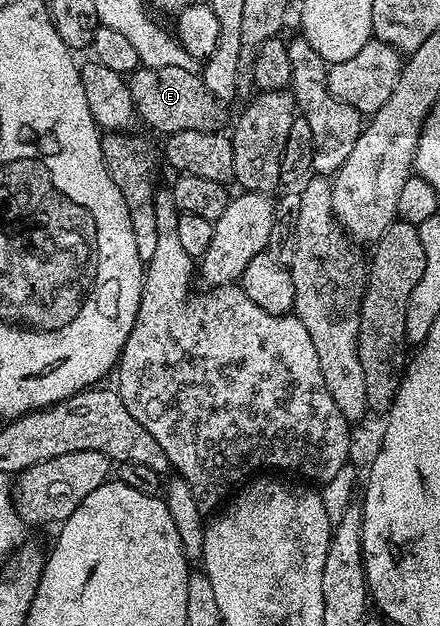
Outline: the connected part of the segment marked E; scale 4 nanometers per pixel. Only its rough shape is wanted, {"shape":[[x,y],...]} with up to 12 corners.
{"shape":[[141,67],[127,78],[137,118],[171,135],[225,128],[200,73]]}

